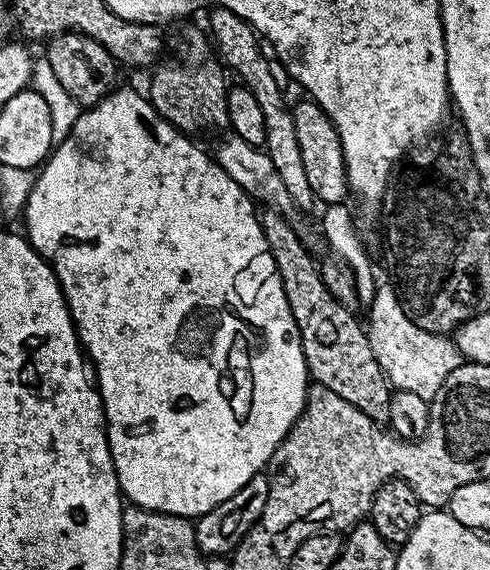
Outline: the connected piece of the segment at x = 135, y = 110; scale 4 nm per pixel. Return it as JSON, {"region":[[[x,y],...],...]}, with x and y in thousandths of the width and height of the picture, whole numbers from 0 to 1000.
{"region":[[[237,153],[233,161],[220,165],[216,175],[208,175],[202,182],[188,182],[176,193],[163,195],[161,205],[155,207],[155,214],[147,221],[145,237],[124,251],[110,254],[108,265],[94,275],[94,281],[98,279],[96,289],[78,296],[73,323],[57,344],[55,356],[45,365],[43,386],[55,391],[51,418],[112,474],[112,486],[120,489],[129,521],[153,567],[153,584],[159,586],[161,602],[173,612],[176,630],[190,640],[190,658],[198,668],[218,746],[218,781],[227,791],[231,818],[243,840],[245,865],[280,891],[300,891],[306,898],[335,898],[355,905],[404,909],[427,895],[435,895],[435,888],[459,881],[459,874],[476,874],[476,867],[484,867],[484,860],[492,860],[492,853],[500,853],[500,846],[508,846],[508,839],[531,833],[543,823],[547,811],[553,809],[553,798],[561,795],[569,777],[586,767],[586,756],[602,746],[602,735],[618,723],[618,707],[627,704],[631,661],[622,623],[616,621],[614,586],[608,582],[606,565],[600,563],[590,525],[576,505],[576,484],[559,463],[557,446],[545,435],[543,414],[531,393],[531,381],[524,377],[522,360],[512,346],[500,340],[500,333],[492,333],[492,326],[484,326],[484,319],[476,319],[476,312],[467,312],[467,305],[459,305],[459,298],[441,284],[437,272],[424,261],[420,267],[418,261],[404,260],[390,246],[396,244],[388,237],[367,232],[345,212],[324,204],[320,193],[308,184],[308,177],[286,156],[282,161],[276,154]]]}

